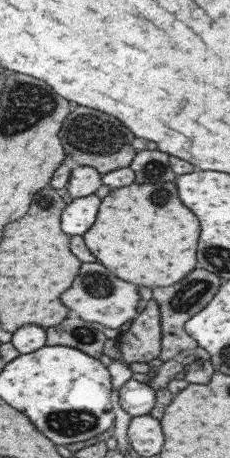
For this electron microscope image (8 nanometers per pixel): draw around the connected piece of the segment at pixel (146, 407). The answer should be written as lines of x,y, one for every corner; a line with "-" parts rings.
128,379
118,390
118,403
131,417
148,414
155,405
155,390
145,383

